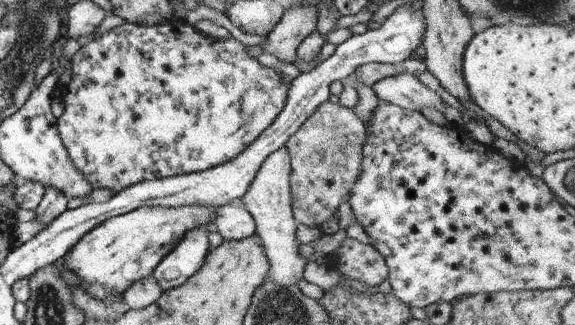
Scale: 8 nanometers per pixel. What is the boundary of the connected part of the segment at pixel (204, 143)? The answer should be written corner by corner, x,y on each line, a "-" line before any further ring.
172,17
160,24
142,25
125,22
106,33
100,39
93,36
82,39
78,52
69,60
66,77
62,83
64,112
57,118
57,129
64,148
71,158
75,169
80,171
93,189
106,189
112,194
145,180
170,178
183,174
202,172
227,163
243,153
276,120
287,103
289,89
281,73
260,65
257,57
246,52
246,45
236,39
213,39
199,32
194,26
179,17

